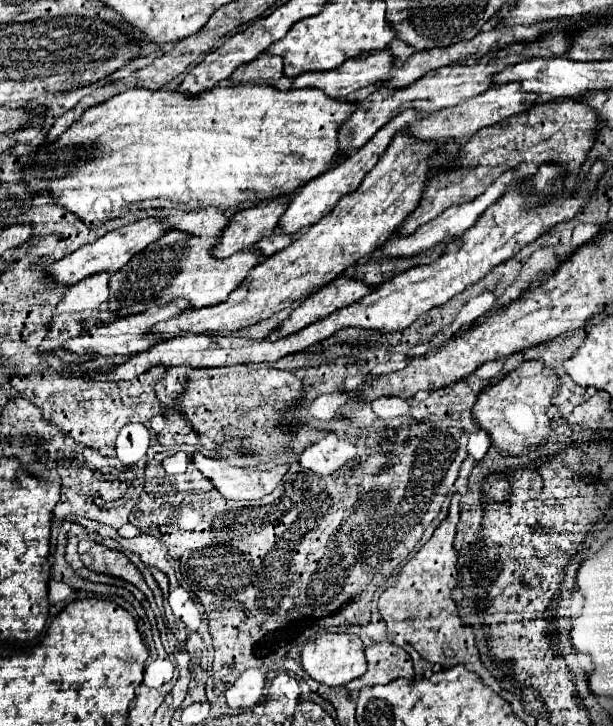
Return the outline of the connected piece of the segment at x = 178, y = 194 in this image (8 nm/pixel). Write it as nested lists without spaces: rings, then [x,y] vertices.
[[[245,83],[245,85],[235,85],[235,87],[213,87],[205,93],[199,93],[199,97],[183,97],[183,93],[179,93],[179,91],[163,91],[163,89],[151,91],[147,87],[133,87],[133,89],[127,89],[119,95],[115,95],[113,99],[109,99],[101,105],[87,109],[83,113],[83,117],[79,121],[75,121],[63,135],[59,135],[51,143],[47,143],[45,149],[41,147],[35,155],[31,153],[31,157],[25,161],[25,167],[23,167],[25,169],[23,179],[27,181],[29,191],[49,189],[53,193],[53,197],[57,199],[55,203],[63,205],[65,209],[69,209],[71,213],[81,217],[81,221],[85,221],[85,225],[89,225],[91,229],[95,229],[97,223],[105,223],[109,219],[115,219],[115,217],[121,217],[121,215],[127,215],[127,213],[133,213],[133,211],[145,209],[145,207],[173,207],[173,209],[181,209],[181,211],[195,211],[195,209],[205,209],[205,207],[233,209],[235,205],[239,205],[243,201],[275,199],[281,195],[291,195],[299,185],[305,185],[307,181],[311,181],[319,173],[325,173],[333,165],[333,161],[337,159],[337,153],[339,153],[337,151],[337,129],[349,117],[349,113],[353,113],[353,103],[335,101],[335,99],[327,97],[325,93],[321,93],[319,89],[279,91],[273,85]]]

